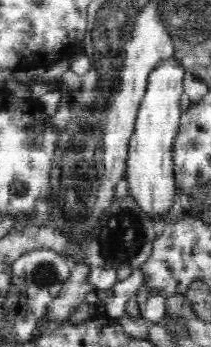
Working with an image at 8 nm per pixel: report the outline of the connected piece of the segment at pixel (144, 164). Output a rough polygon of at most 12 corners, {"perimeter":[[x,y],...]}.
{"perimeter":[[182,64],[148,75],[130,139],[129,195],[154,222],[176,197]]}

